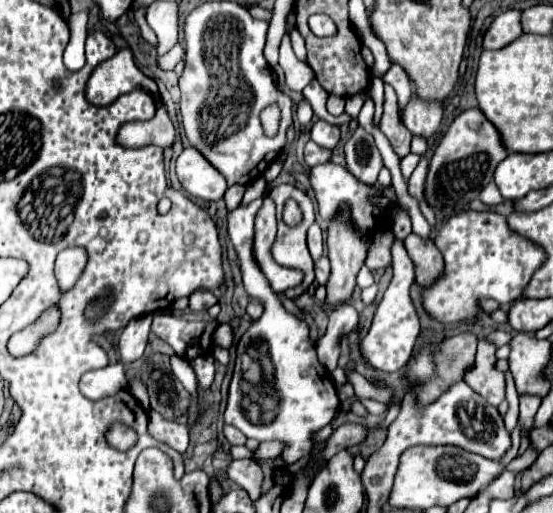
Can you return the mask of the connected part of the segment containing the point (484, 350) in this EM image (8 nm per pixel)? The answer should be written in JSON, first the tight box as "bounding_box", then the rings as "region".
{"bounding_box":[464,337,504,406],"region":[[[484,337],[478,339],[476,368],[464,374],[464,382],[492,406],[504,400],[504,374],[494,370],[496,347]]]}

